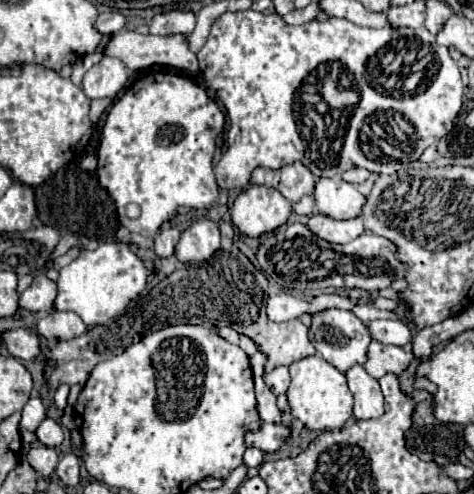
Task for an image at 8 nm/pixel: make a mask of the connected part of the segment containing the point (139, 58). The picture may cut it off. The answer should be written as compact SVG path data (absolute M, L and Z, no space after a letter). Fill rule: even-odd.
M125 31L125 33L115 33L111 41L105 47L107 55L121 59L131 71L147 69L151 65L171 65L177 69L185 69L189 73L199 72L199 63L193 59L194 54L185 45L185 37L181 35L141 35L135 31ZM181 39L181 41L179 41Z

